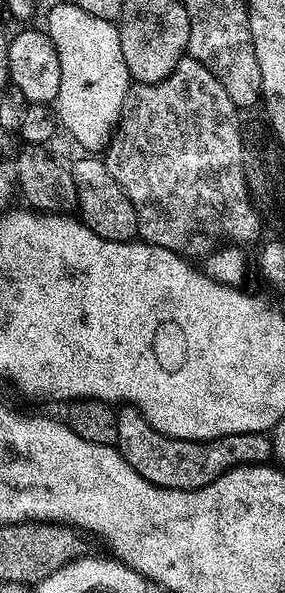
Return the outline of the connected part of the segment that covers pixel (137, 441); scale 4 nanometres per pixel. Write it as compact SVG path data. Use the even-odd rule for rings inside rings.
M121 406L118 411L118 441L115 446L120 456L148 483L170 489L193 491L213 483L218 477L237 465L249 462L248 451L240 447L241 440L235 435L224 435L221 439L175 439L155 431L144 422L142 413L135 407Z

